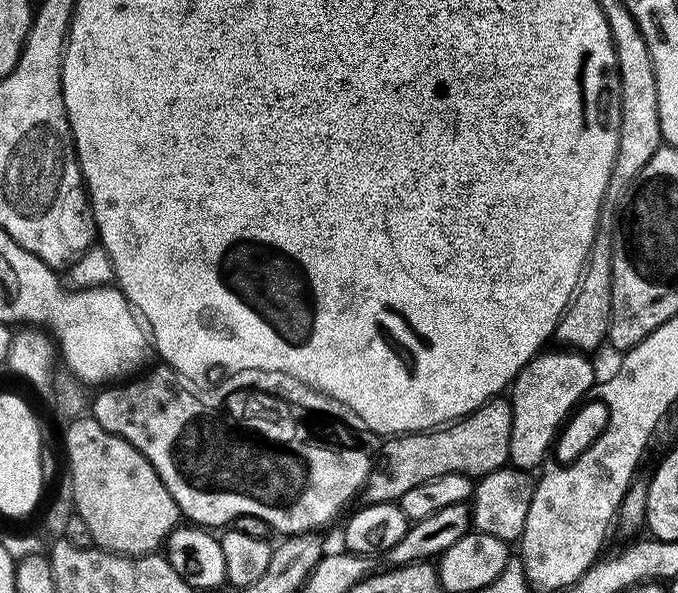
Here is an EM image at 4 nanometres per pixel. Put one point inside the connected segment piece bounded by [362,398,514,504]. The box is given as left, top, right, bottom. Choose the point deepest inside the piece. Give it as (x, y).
(479, 445)

